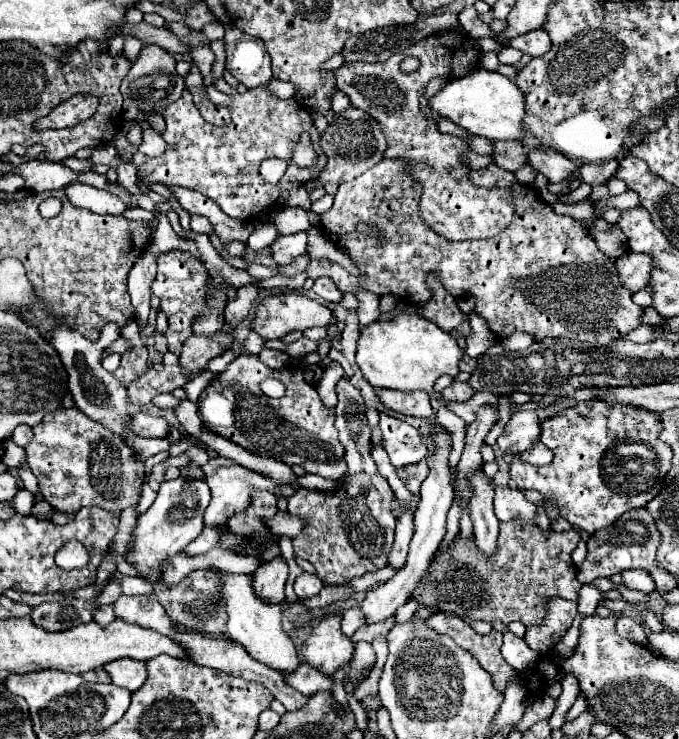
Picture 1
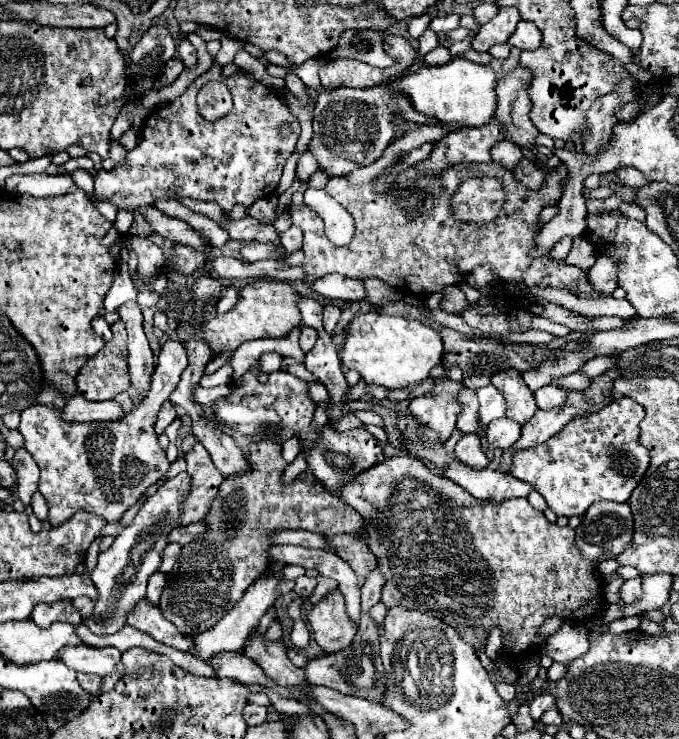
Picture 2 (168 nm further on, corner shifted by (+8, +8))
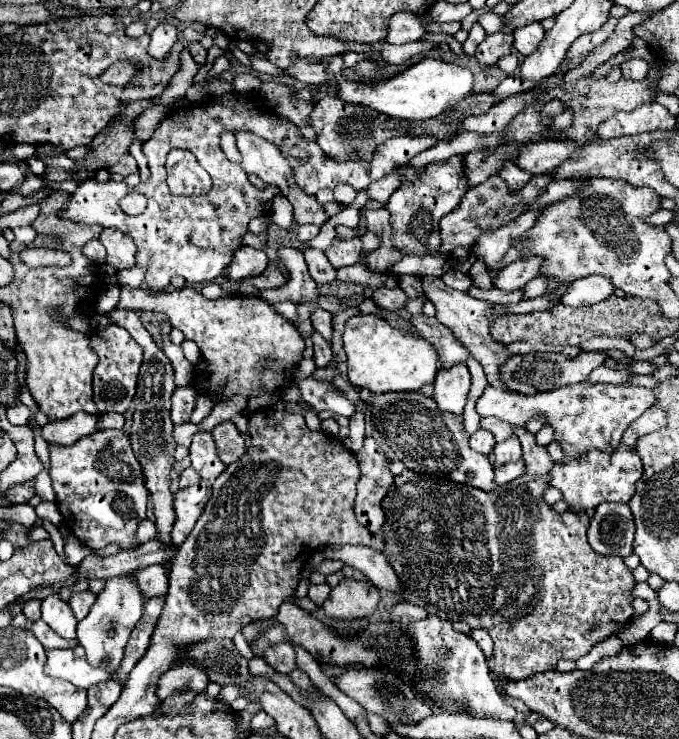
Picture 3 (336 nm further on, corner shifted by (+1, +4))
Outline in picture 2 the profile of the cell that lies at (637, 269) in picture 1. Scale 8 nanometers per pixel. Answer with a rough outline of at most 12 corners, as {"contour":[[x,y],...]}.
{"contour":[[599,256],[587,270],[595,292],[611,296],[617,288],[617,266]]}

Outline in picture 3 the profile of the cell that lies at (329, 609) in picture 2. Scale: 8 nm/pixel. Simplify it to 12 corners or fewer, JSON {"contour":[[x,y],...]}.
{"contour":[[344,578],[322,608],[328,618],[372,616],[378,590]]}

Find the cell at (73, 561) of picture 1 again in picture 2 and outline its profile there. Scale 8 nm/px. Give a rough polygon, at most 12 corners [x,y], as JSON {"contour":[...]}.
{"contour":[[163,342],[121,420],[67,424],[31,404],[19,432],[51,526],[117,522],[171,462],[153,424],[185,348]]}

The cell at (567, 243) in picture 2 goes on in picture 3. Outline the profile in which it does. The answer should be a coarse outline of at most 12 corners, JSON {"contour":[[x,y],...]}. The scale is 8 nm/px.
{"contour":[[541,275],[530,280],[524,287],[524,298],[542,296],[548,279]]}

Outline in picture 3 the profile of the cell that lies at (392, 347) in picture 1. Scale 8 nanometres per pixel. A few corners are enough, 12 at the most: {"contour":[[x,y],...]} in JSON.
{"contour":[[384,318],[346,322],[348,380],[374,394],[434,382],[438,352]]}

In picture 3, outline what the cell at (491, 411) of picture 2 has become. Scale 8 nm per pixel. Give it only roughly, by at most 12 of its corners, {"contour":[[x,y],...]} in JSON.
{"contour":[[572,384],[524,396],[486,386],[480,416],[548,416],[568,456],[614,450],[656,398]]}

